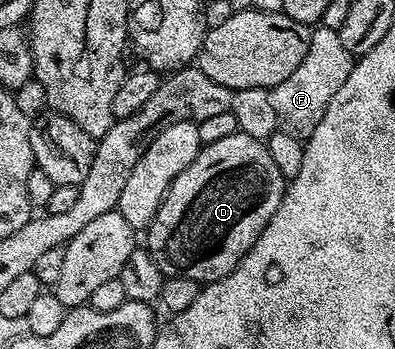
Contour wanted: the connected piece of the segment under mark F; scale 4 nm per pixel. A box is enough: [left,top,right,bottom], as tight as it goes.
[270,26,356,141]

